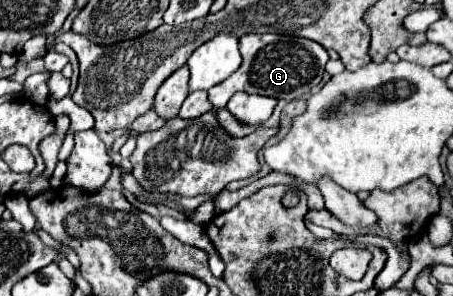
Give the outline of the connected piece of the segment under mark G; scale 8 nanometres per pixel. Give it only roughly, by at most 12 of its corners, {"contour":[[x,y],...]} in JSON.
{"contour":[[242,35],[242,65],[208,91],[300,99],[322,81],[326,49],[304,37]]}

